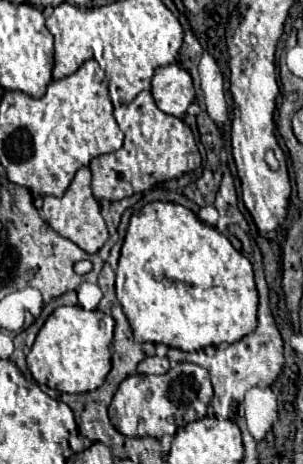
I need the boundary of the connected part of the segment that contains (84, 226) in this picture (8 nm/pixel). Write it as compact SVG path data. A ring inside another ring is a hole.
M80 167L76 177L72 179L68 191L62 197L44 197L42 203L42 215L46 219L46 223L62 237L74 241L80 249L84 249L88 255L96 253L108 239L108 231L106 231L106 223L100 215L100 205L92 195L90 189L90 169L88 167ZM50 219L50 221L48 221Z

